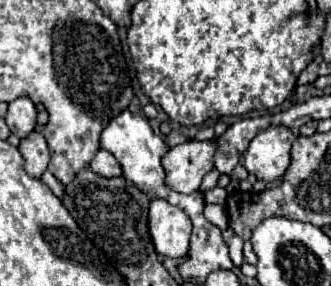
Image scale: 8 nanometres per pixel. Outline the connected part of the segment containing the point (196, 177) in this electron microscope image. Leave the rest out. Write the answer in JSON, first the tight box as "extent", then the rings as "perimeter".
{"extent":[162,140,216,194],"perimeter":[[[190,140],[170,148],[162,158],[166,186],[182,194],[196,192],[202,184],[204,174],[214,168],[214,148],[216,140],[210,142]]]}

